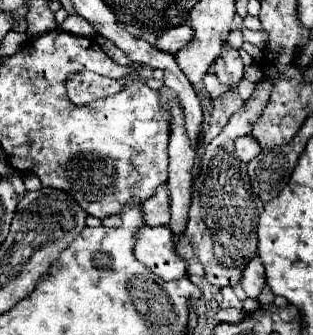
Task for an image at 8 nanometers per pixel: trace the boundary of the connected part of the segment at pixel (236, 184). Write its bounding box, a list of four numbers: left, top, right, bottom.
[184,79,272,287]

